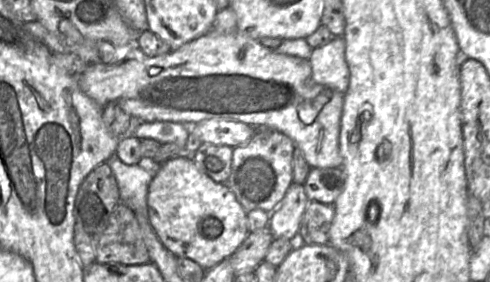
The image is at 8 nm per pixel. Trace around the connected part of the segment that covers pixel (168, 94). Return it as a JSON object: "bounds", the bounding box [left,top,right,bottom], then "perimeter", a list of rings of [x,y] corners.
{"bounds":[79,30,345,168],"perimeter":[[[237,30],[229,34],[210,31],[176,50],[153,57],[132,45],[118,50],[112,62],[88,64],[79,76],[79,86],[99,106],[104,108],[117,101],[126,113],[141,121],[173,121],[189,126],[210,119],[236,120],[284,133],[301,149],[311,168],[341,167],[343,162],[339,133],[345,93],[318,84],[308,59],[279,54]]]}

